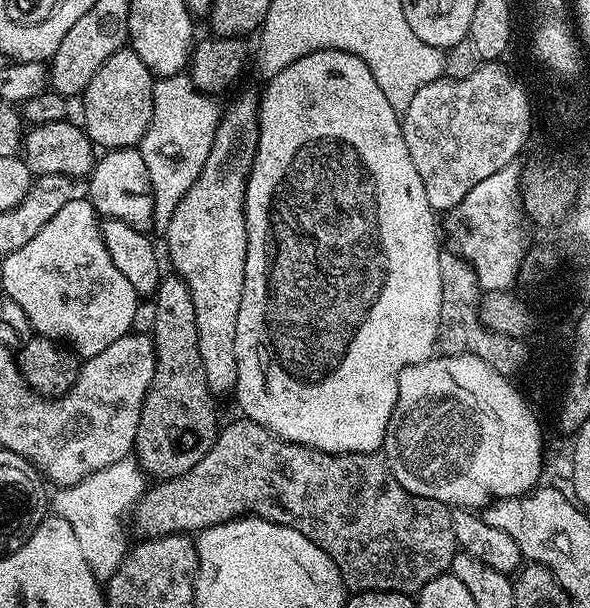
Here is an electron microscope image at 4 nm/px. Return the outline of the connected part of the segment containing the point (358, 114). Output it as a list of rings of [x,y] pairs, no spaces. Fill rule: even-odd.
[[[318,50],[309,56],[301,56],[289,68],[282,70],[276,78],[266,83],[267,91],[259,98],[259,142],[255,148],[255,163],[251,166],[251,175],[247,181],[245,192],[245,220],[247,221],[247,251],[245,252],[245,280],[243,281],[243,295],[241,296],[241,308],[237,312],[237,336],[235,337],[235,359],[237,360],[237,380],[235,381],[234,397],[239,397],[239,406],[242,417],[261,424],[269,432],[273,432],[286,442],[296,442],[302,446],[311,446],[314,450],[324,450],[330,454],[369,454],[380,449],[384,445],[388,435],[387,425],[391,423],[391,413],[397,404],[397,392],[399,391],[399,374],[407,366],[416,366],[427,362],[436,353],[437,339],[439,337],[439,313],[441,312],[441,268],[439,256],[441,245],[435,239],[436,211],[431,209],[429,200],[425,196],[425,186],[419,176],[417,168],[413,168],[413,160],[409,160],[409,148],[405,148],[405,136],[403,135],[403,123],[400,115],[385,100],[385,92],[377,88],[377,80],[373,80],[373,72],[357,56],[353,56],[344,50]]]

